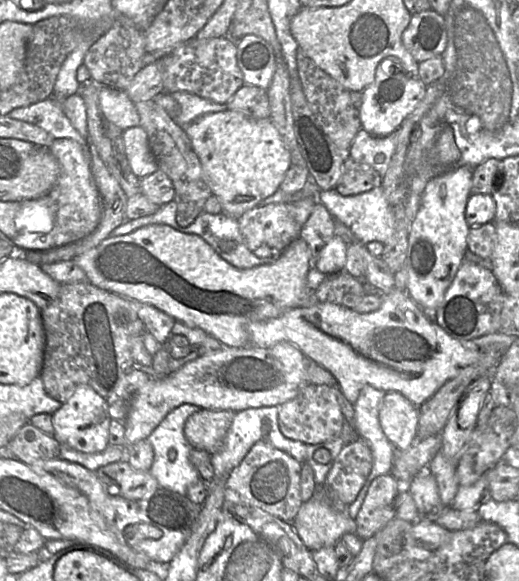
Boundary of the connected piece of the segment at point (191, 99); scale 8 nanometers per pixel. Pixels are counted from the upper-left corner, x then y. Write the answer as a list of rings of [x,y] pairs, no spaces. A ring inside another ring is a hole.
[[[189,92],[170,93],[178,103],[179,110],[172,116],[175,122],[185,130],[185,126],[203,115],[227,109],[226,103],[217,103]]]

